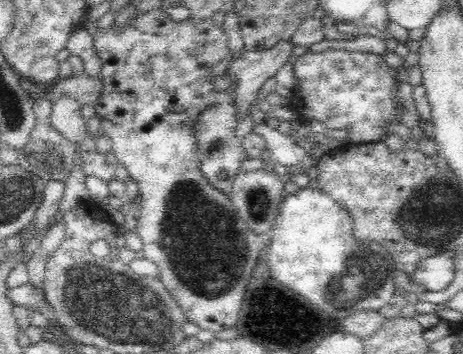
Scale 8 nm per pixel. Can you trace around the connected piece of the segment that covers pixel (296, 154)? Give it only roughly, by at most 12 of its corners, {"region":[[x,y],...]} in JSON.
{"region":[[253,122],[253,132],[265,140],[269,161],[295,169],[306,150],[292,138]]}

